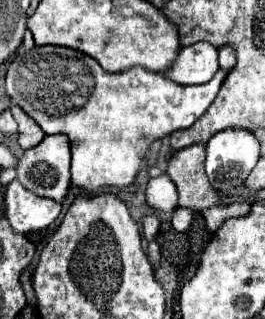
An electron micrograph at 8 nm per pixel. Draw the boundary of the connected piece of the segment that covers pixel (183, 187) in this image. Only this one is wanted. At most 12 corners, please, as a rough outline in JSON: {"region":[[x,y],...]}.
{"region":[[204,145],[174,153],[170,179],[178,205],[194,211],[224,207],[204,173]]}

